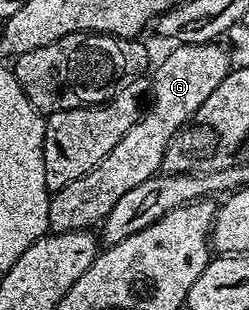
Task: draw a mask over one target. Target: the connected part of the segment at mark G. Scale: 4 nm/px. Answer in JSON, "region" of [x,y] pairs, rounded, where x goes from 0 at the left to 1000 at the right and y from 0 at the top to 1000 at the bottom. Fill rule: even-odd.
{"region":[[[719,139],[651,190],[651,206],[622,213],[618,323],[602,348],[582,348],[578,368],[550,397],[482,442],[482,455],[337,571],[305,571],[305,584],[273,584],[241,613],[201,635],[193,713],[205,748],[337,745],[378,739],[410,710],[450,687],[450,661],[498,635],[546,597],[578,597],[614,565],[655,548],[663,487],[695,442],[735,410],[763,397],[779,368],[835,313],[851,310],[912,239],[932,226],[924,177],[900,155],[855,139]]]}

